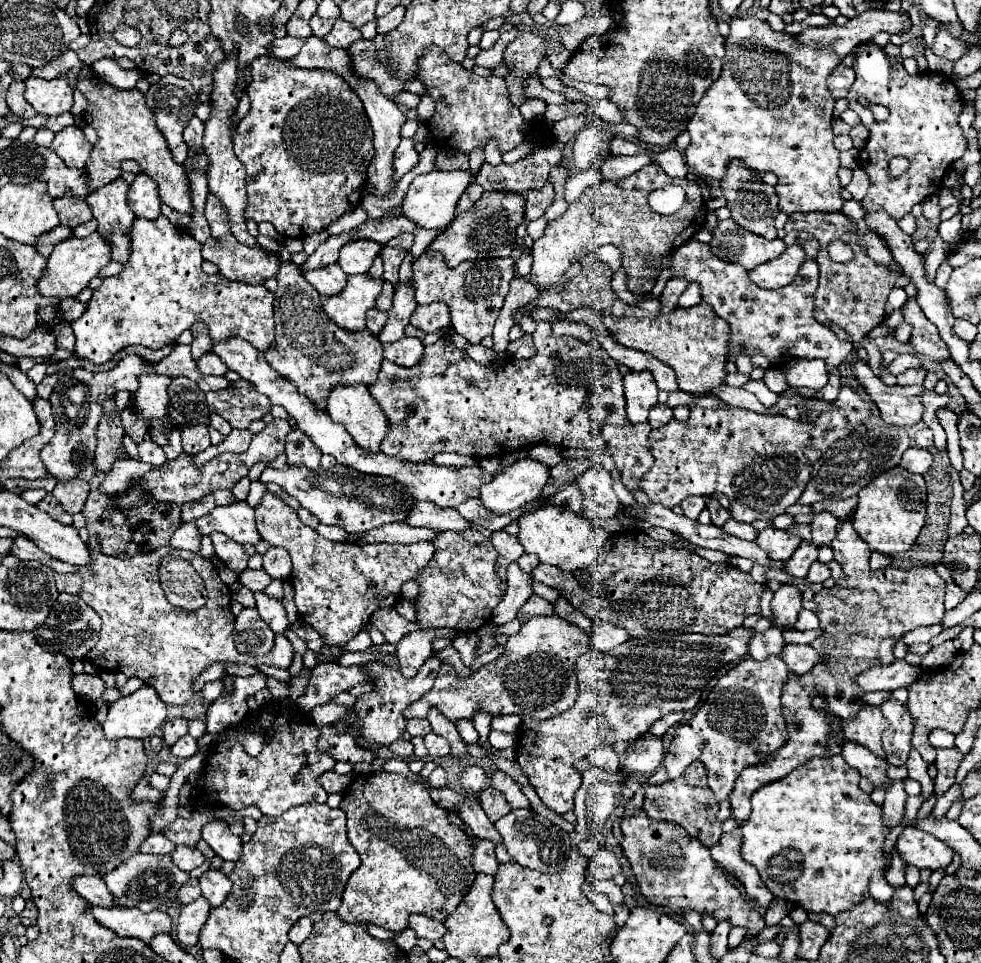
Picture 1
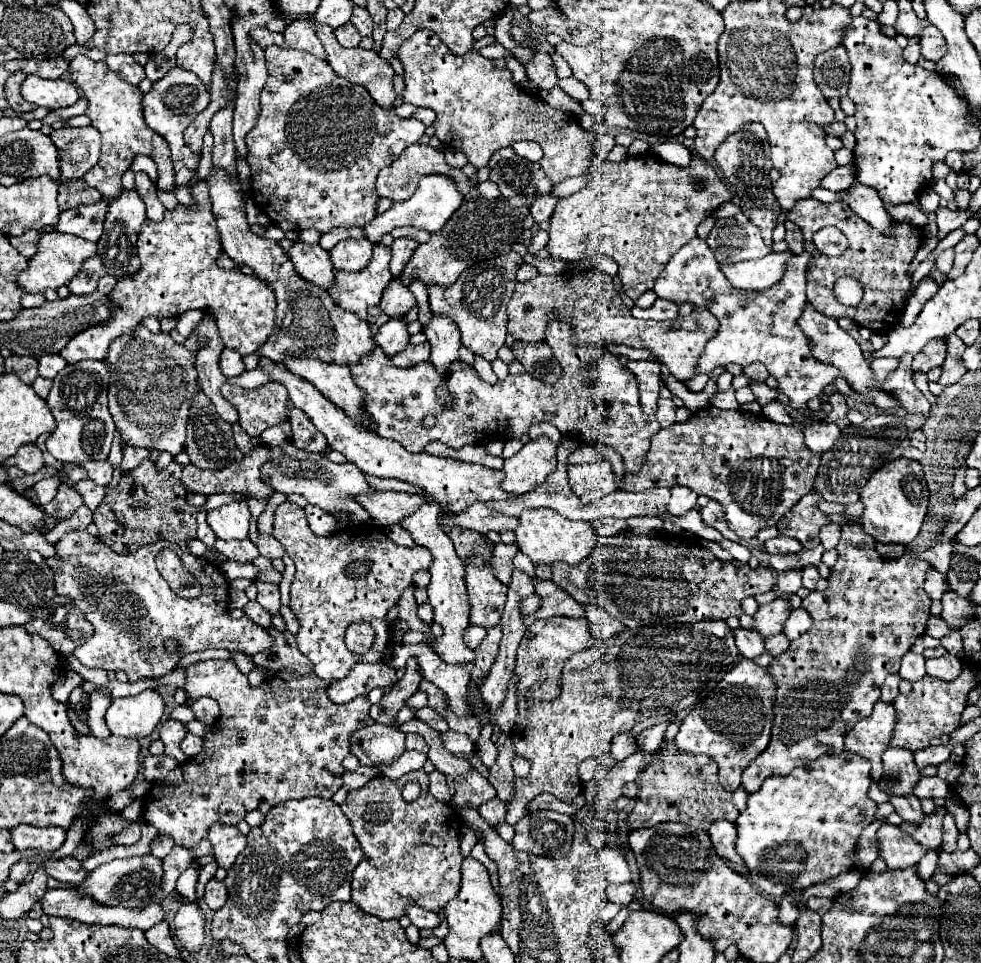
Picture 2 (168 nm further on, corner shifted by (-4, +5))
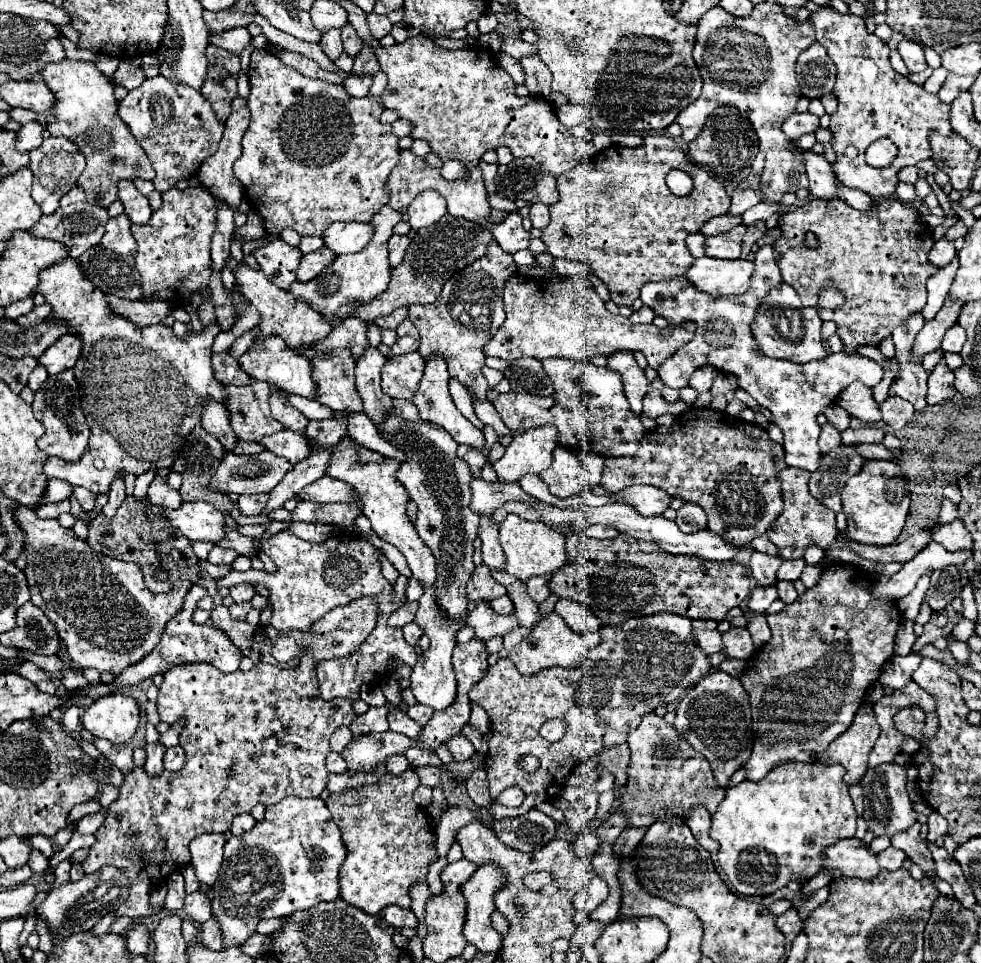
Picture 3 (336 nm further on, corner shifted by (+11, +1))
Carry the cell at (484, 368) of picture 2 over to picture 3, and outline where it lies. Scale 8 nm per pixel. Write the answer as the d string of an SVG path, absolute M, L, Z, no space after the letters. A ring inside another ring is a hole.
M474 399L472 403L474 403L474 411L476 411L478 419L480 419L484 425L494 427L494 431L496 431L498 437L508 435L508 431L512 431L512 429L508 429L508 427L504 425L504 421L500 419L500 415L496 413L496 409L492 407L492 403L490 403L488 399L484 399L484 401L476 401L476 399Z

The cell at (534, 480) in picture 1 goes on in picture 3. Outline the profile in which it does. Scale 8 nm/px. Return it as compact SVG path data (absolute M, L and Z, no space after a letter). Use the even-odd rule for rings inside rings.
M538 427L528 429L522 435L514 437L506 447L502 459L492 463L498 481L502 483L518 483L524 475L538 475L548 469L552 463L552 451L558 445L556 427Z

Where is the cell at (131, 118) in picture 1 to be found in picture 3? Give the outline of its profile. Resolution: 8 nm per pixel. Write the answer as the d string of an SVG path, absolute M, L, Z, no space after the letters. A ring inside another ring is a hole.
M90 61L50 63L42 71L42 79L56 95L54 109L44 117L44 125L52 135L70 137L86 157L86 169L78 177L78 185L84 189L88 203L108 207L117 199L117 184L122 179L154 179L154 167L148 155L136 143L128 125L118 117L118 101L114 97L114 85L102 75Z

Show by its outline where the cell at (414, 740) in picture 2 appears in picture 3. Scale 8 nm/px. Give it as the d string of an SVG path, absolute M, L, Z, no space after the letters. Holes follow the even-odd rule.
M408 747L408 751L404 751L404 757L410 761L412 767L442 765L442 761L434 753L430 753L428 749L420 749L420 747Z

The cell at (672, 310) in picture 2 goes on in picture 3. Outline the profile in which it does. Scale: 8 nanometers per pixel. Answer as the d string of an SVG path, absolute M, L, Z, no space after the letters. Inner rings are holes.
M642 307L630 315L632 323L652 323L654 317L656 317L656 313L650 307Z

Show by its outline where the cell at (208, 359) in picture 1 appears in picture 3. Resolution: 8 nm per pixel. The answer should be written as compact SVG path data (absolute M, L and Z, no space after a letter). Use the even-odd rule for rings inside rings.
M214 353L212 355L212 367L214 377L224 385L248 385L252 379L242 371L236 359L230 357L230 353Z

